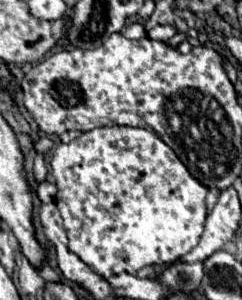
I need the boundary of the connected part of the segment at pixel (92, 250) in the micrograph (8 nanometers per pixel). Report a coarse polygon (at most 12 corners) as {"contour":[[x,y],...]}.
{"contour":[[150,129],[56,147],[68,247],[98,275],[196,247],[206,193]]}

